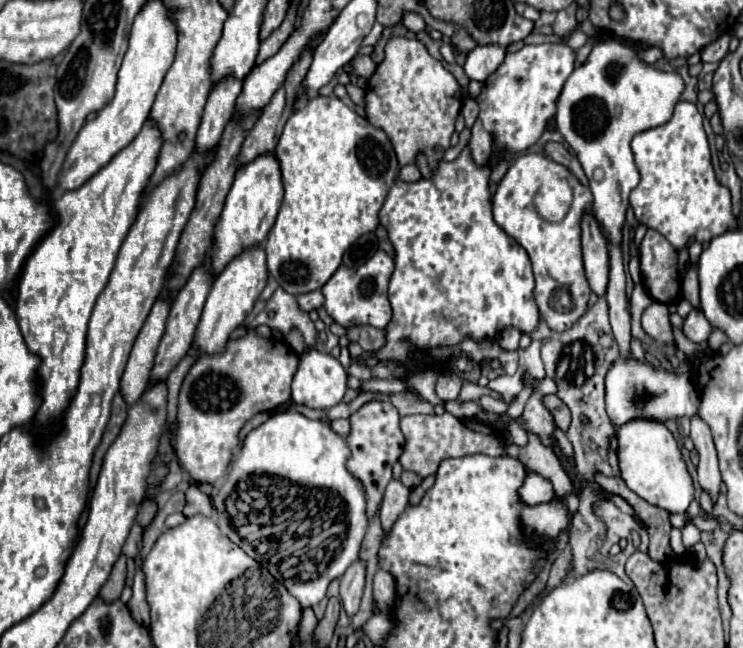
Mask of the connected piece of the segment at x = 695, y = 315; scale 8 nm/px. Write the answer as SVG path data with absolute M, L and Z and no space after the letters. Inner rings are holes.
M692 309L684 319L684 335L694 343L706 343L706 337L710 337L710 333L712 325L706 321L706 315L700 309Z

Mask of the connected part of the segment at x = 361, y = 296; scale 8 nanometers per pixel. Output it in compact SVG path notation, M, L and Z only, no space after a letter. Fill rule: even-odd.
M376 251L372 259L368 259L364 265L348 269L340 267L330 281L322 287L322 293L326 297L326 311L328 315L340 323L342 327L352 327L352 325L372 325L378 329L384 329L392 317L392 309L388 303L388 281L394 271L394 261L390 255L384 251Z

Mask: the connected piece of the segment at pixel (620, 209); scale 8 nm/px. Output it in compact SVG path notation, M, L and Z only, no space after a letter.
M620 39L596 43L586 63L576 67L564 83L556 111L558 131L574 149L588 177L588 187L594 195L594 215L608 237L610 281L606 301L610 307L610 325L622 355L630 355L628 349L632 335L620 241L624 215L628 209L628 195L640 181L630 141L634 135L670 121L674 105L680 101L680 95L684 91L684 81L676 71L660 71L638 59L638 53L642 53L642 47L628 45Z

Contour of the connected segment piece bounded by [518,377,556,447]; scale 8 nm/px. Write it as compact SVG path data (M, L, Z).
M546 377L544 379L530 379L528 383L534 385L534 391L526 401L526 407L524 407L522 417L518 419L518 425L526 431L536 433L544 445L552 447L554 445L554 419L552 419L550 411L542 405L542 397L546 393L556 391L554 383L550 383Z

